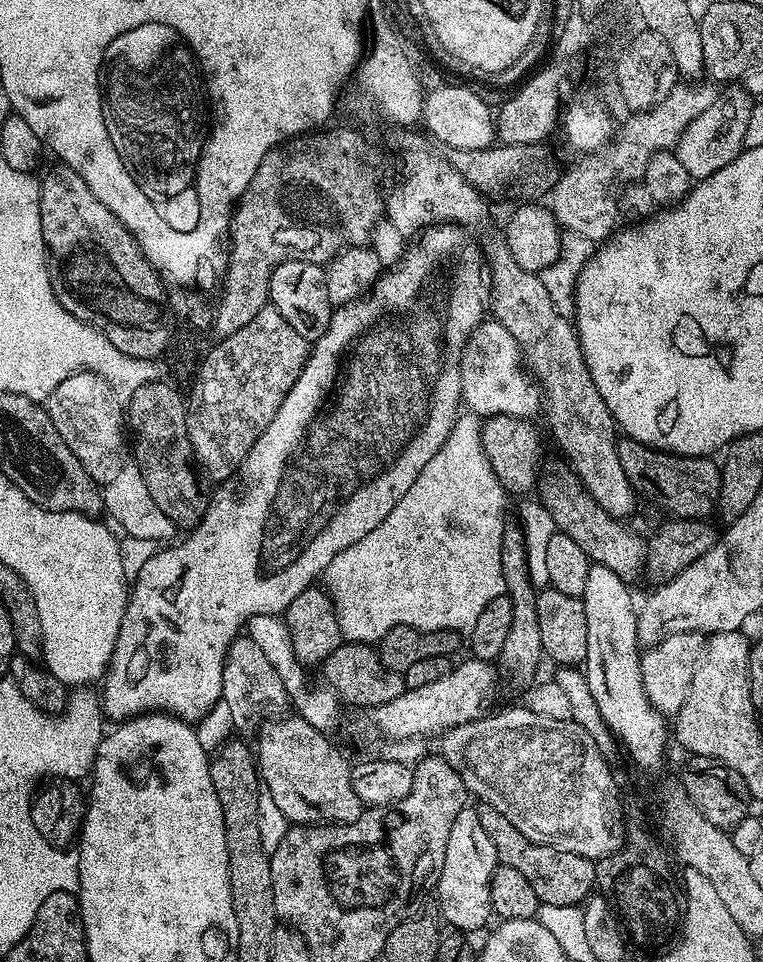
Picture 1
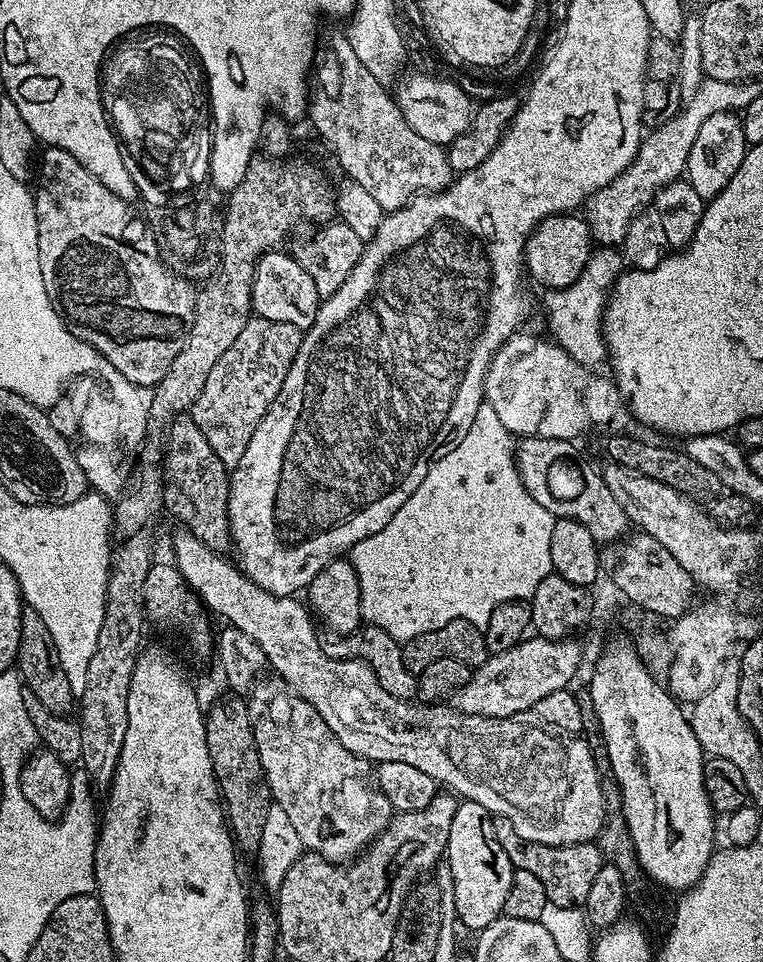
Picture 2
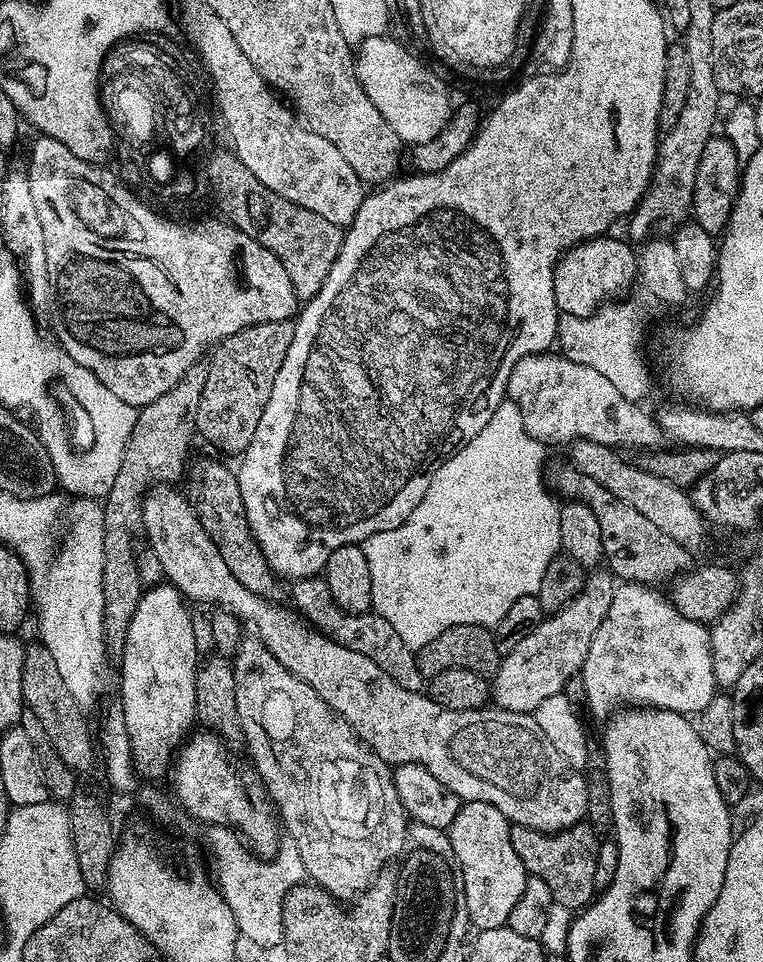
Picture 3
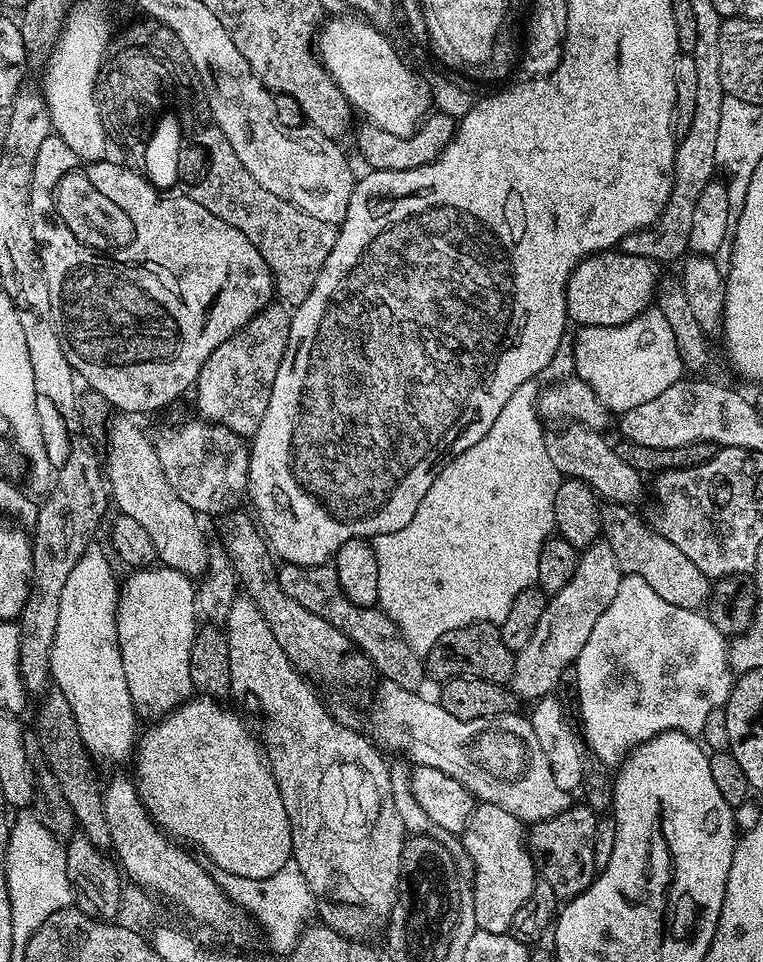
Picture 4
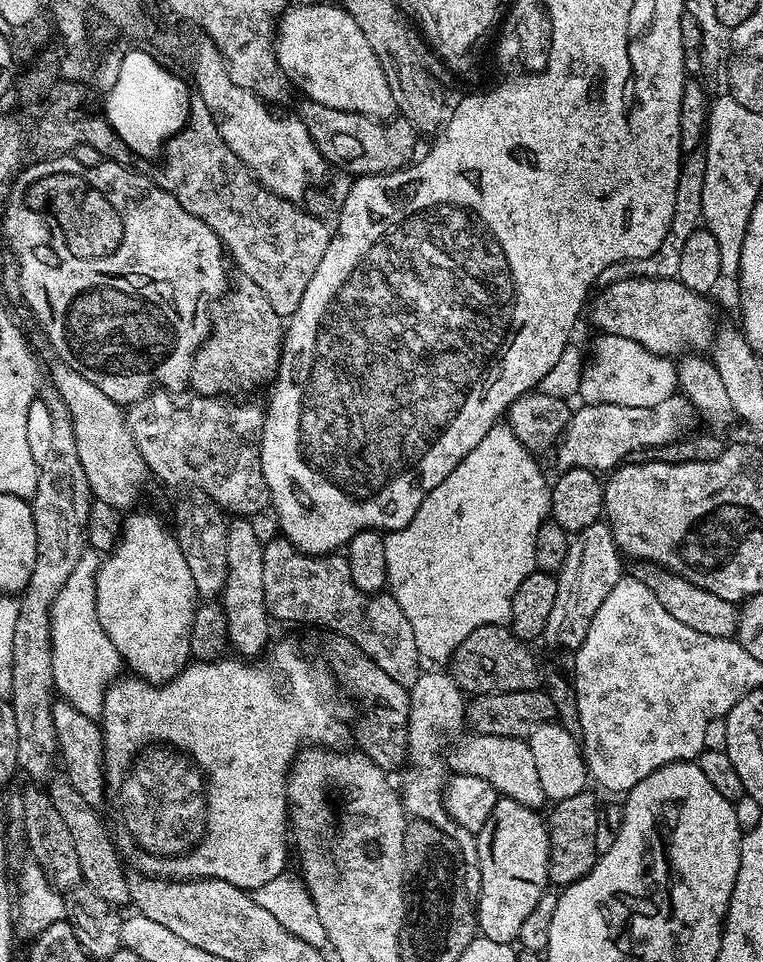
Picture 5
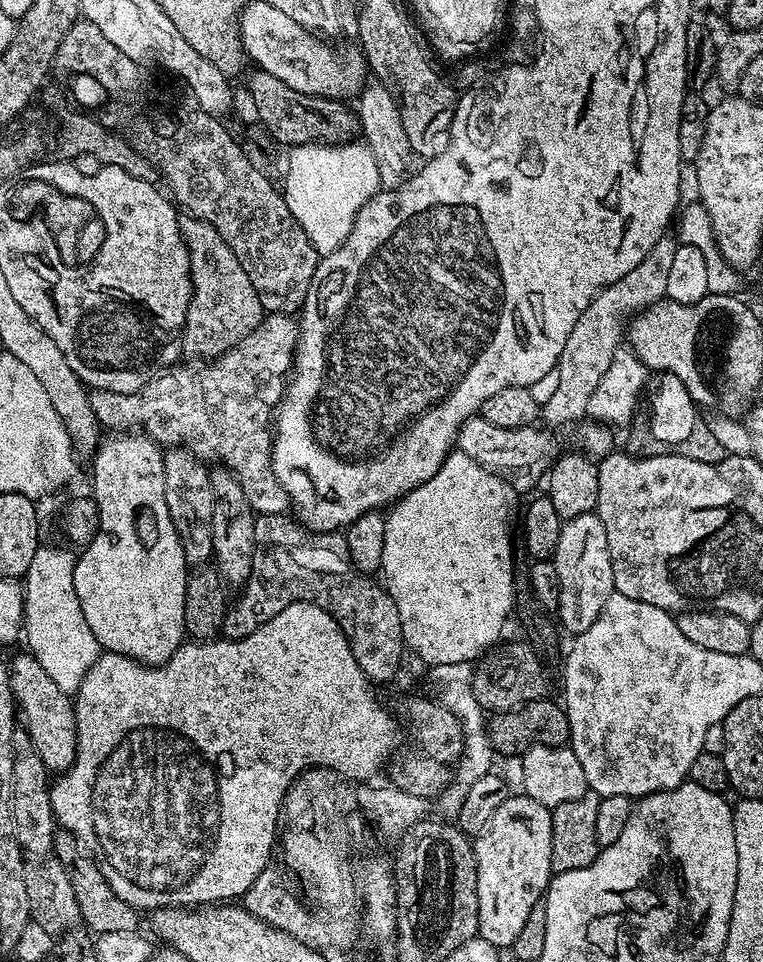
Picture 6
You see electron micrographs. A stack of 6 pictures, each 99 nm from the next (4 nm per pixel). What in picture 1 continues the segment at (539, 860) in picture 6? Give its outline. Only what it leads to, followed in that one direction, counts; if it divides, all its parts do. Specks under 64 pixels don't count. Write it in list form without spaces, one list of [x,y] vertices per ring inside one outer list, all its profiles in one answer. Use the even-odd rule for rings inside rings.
[[[465,806],[450,826],[444,861],[435,881],[436,896],[440,899],[438,912],[445,925],[453,924],[453,929],[469,934],[468,932],[482,927],[487,922],[488,916],[493,915],[490,882],[497,866],[494,842],[490,842],[486,830],[482,830],[482,822],[478,822],[476,808]]]

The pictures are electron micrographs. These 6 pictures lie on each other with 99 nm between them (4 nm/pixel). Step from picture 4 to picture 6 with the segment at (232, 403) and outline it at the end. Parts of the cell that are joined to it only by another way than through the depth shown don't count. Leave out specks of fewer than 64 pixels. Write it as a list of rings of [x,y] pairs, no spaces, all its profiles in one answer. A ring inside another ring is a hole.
[[[185,215],[180,221],[180,232],[184,235],[184,245],[188,247],[192,265],[192,297],[184,319],[182,348],[185,353],[193,352],[196,355],[193,357],[196,358],[215,358],[227,352],[244,336],[253,335],[263,325],[266,311],[246,270],[242,270],[242,262],[238,262],[234,250],[230,250],[230,246],[222,238],[222,234],[214,230],[214,226],[195,216]]]

